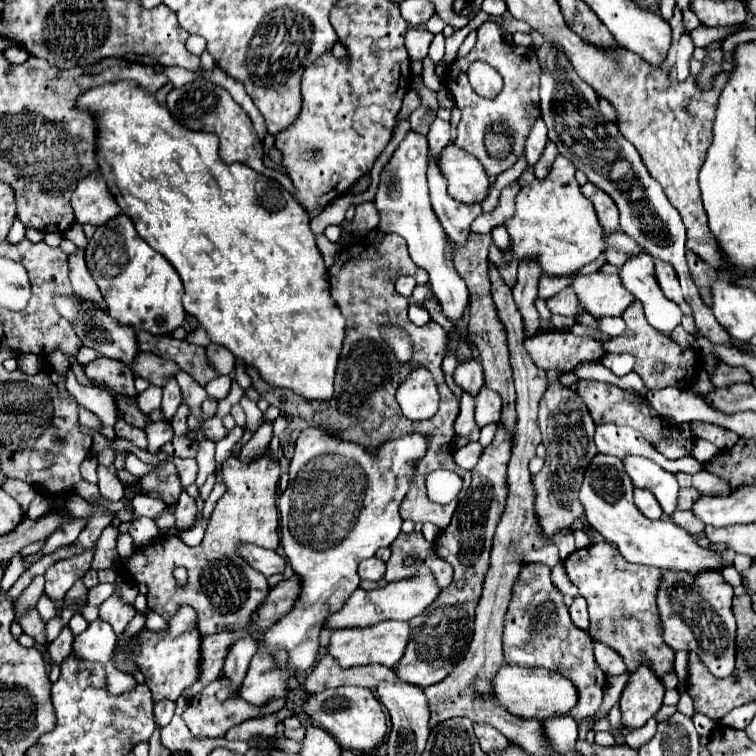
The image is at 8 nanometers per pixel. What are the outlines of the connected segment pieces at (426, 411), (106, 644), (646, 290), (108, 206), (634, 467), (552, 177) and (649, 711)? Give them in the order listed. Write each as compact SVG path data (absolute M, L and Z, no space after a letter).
M414 369L408 379L396 391L398 405L404 417L412 421L428 419L438 411L438 389L432 375L426 369Z
M96 619L90 623L90 627L74 637L74 653L80 659L86 661L98 661L98 663L110 663L110 655L116 645L116 635L110 623L104 619Z
M648 253L630 255L620 267L620 279L622 285L644 305L646 319L656 331L668 335L668 329L680 325L682 311L662 295L654 279L654 259L650 259Z
M92 171L78 181L78 187L72 193L72 209L80 225L90 223L94 227L120 213L120 207L114 195L108 191L108 185L100 171Z
M634 455L624 457L622 465L636 487L652 491L652 495L658 499L666 515L672 515L676 511L678 481L674 473L664 471L660 465L656 465L646 457L634 457Z
M562 159L552 163L552 169L544 179L534 179L520 189L514 215L504 223L512 239L510 249L502 253L506 263L512 263L514 259L536 261L542 273L550 277L570 277L602 255L604 231L596 219L592 203L580 193L574 171L574 163Z
M642 663L634 673L630 673L630 679L622 691L622 723L630 729L642 727L660 709L664 691L662 679L650 665Z

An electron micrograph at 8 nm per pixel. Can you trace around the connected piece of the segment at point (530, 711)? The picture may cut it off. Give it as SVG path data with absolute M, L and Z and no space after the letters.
M502 665L490 681L490 693L494 703L504 707L508 713L522 719L542 719L546 715L566 715L576 705L576 687L562 675L548 669L524 669L518 665Z

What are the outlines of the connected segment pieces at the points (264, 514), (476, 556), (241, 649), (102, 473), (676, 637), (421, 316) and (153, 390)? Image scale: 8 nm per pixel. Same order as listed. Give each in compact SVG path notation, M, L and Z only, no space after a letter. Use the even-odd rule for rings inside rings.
M270 449L250 465L240 461L224 461L222 479L228 491L214 505L206 535L200 545L188 547L176 535L160 535L154 543L136 547L128 559L120 559L116 563L116 571L122 573L124 581L146 585L148 607L164 619L168 619L172 613L178 613L178 609L184 605L194 607L198 613L198 633L202 637L220 631L246 629L256 631L258 639L262 639L264 631L254 627L252 615L266 601L270 587L262 573L250 569L238 555L234 555L234 547L238 547L238 543L254 543L266 549L276 549L280 545L276 507L280 463ZM176 567L186 567L186 587L176 585L172 575Z
M498 421L494 441L482 451L480 461L472 469L472 483L466 495L460 499L450 525L434 541L436 555L454 567L454 579L422 615L408 621L408 647L402 659L392 667L396 677L402 681L410 681L410 671L418 671L412 683L418 687L430 687L430 683L442 681L458 665L458 661L464 659L464 653L470 647L470 639L474 635L474 609L482 593L494 529L506 503L506 465L510 449L512 435L504 423Z
M244 635L230 645L226 661L224 661L224 673L222 675L232 679L234 689L242 683L256 651L258 651L258 641L252 635Z
M102 465L98 467L98 489L100 489L102 499L106 499L106 501L118 501L124 495L124 487L122 487L120 479L116 475L108 473L108 469Z
M666 569L658 587L658 611L662 615L664 639L674 651L696 651L712 675L724 679L734 671L736 623L732 615L732 587L718 571L690 575Z
M415 304L409 305L408 317L414 325L426 325L430 321L430 313L424 307Z
M150 385L144 393L138 395L138 405L140 405L146 413L158 409L158 407L160 407L160 401L162 401L162 391L160 391L160 387L154 387L154 385Z

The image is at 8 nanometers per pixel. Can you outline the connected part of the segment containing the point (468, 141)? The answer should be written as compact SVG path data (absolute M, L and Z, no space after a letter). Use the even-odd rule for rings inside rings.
M486 21L486 23L482 23L478 27L478 43L476 43L476 47L466 57L456 59L454 67L450 67L448 75L444 77L444 83L450 89L450 93L454 95L454 103L456 103L456 107L462 113L462 119L458 123L458 137L456 137L454 143L460 149L464 149L466 153L474 155L482 163L482 167L484 167L484 171L488 175L504 173L506 169L510 169L516 163L516 159L520 155L524 155L524 139L528 135L530 125L540 115L539 74L540 64L533 47L508 45L504 41L501 31L498 31L496 23L494 21ZM476 59L482 59L482 61L494 65L494 69L504 77L502 95L498 95L494 99L486 99L486 97L480 97L470 87L468 77L466 77L466 69ZM498 125L504 127L504 131L508 133L510 145L512 145L510 153L506 157L492 157L486 151L484 137L490 131L490 127L498 127Z

